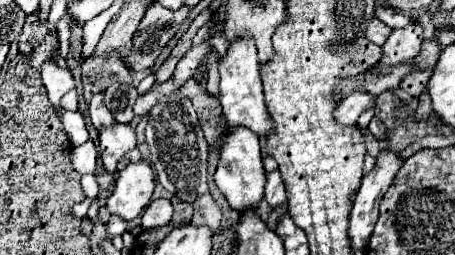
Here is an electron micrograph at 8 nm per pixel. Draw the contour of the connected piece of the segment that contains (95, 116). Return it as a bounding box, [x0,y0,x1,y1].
[89,95,115,129]

